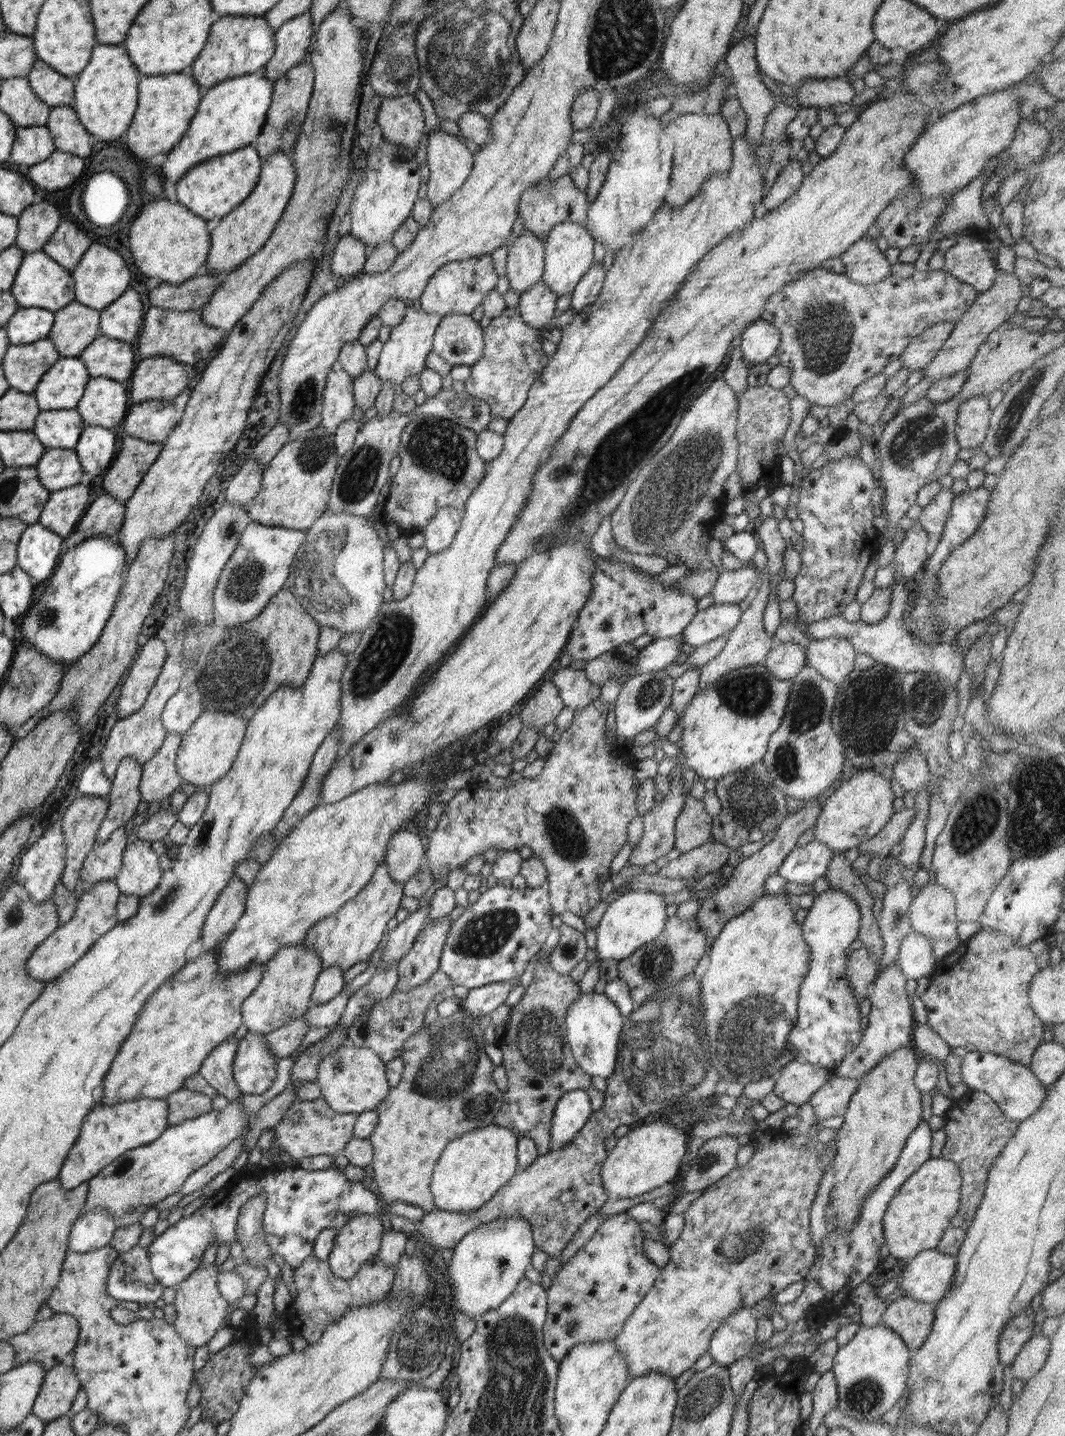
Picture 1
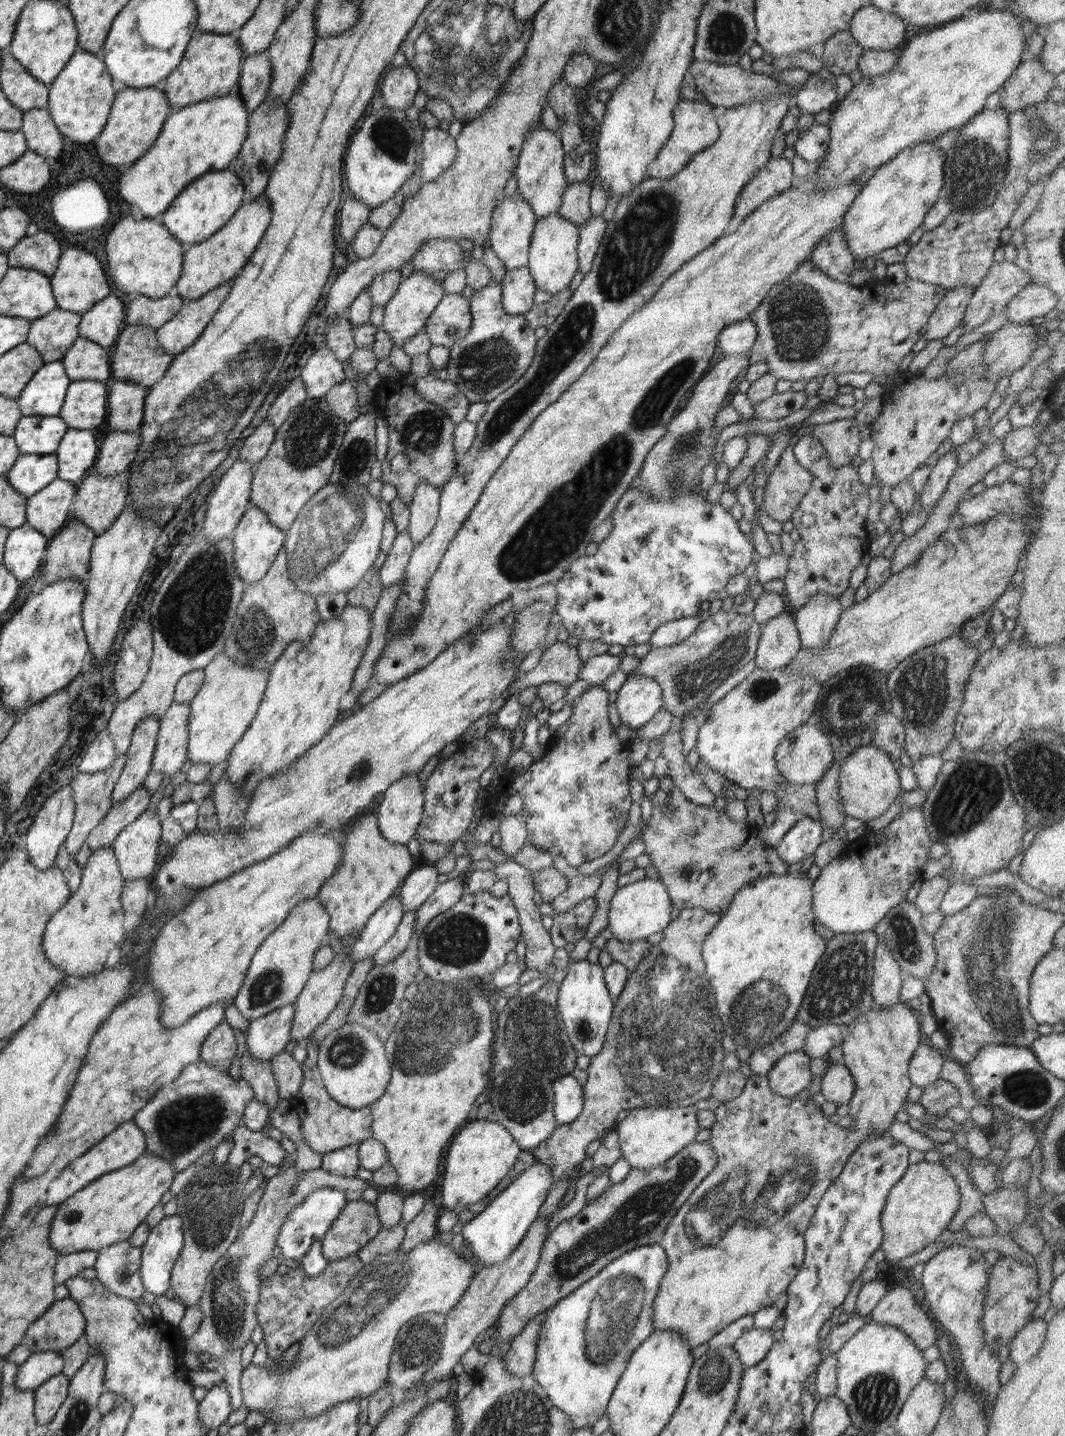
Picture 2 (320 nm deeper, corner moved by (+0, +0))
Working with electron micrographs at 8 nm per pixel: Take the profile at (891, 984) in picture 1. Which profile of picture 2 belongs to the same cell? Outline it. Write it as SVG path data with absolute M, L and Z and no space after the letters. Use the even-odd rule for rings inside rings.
M879 936L873 956L871 995L878 1007L889 1007L900 1001L904 973L892 956L886 941Z

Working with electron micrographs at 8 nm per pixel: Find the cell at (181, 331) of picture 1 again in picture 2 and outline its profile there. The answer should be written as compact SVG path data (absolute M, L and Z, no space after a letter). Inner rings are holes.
M128 324L119 332L117 348L110 361L111 381L127 380L134 384L151 387L156 384L166 372L168 365L173 361L175 355L166 354L159 346L156 338L156 329L141 324Z

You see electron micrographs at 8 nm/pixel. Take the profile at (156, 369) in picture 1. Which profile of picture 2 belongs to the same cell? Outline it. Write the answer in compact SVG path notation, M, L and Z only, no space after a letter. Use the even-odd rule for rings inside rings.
M127 380L109 383L106 422L112 432L139 430L144 416L144 399L148 388Z

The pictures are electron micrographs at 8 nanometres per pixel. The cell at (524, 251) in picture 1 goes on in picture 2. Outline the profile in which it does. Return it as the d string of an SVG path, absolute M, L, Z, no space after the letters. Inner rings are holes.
M506 196L496 204L489 240L507 270L528 266L530 238L537 219L522 196Z

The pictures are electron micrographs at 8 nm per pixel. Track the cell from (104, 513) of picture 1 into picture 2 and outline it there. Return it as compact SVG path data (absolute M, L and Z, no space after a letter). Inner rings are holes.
M74 519L74 523L71 526L62 528L54 538L51 538L44 556L44 566L48 570L42 570L41 566L39 568L44 580L48 580L44 584L54 584L57 580L71 578L71 576L75 576L77 580L84 580L88 576L87 572L89 571L91 550L95 536L95 532L89 526Z

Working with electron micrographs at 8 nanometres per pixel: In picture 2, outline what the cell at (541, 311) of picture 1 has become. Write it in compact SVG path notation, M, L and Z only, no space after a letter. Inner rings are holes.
M527 266L507 270L501 286L501 303L509 315L524 315L535 306L534 292L537 288Z

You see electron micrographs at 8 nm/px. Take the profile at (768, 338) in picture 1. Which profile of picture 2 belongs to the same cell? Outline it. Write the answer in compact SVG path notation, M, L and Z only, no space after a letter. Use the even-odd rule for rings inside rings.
M749 318L727 324L718 335L717 346L725 355L749 355L757 337L757 328Z

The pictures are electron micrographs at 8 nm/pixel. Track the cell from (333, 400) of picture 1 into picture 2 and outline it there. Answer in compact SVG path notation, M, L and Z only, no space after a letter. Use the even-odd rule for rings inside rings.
M326 347L315 350L306 361L301 372L302 382L305 384L310 398L322 398L340 381L344 380L343 363Z

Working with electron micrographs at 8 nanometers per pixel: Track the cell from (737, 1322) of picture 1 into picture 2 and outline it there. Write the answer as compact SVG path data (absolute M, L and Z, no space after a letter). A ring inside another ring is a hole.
M753 1328L736 1340L732 1348L737 1352L744 1368L757 1365L768 1354L774 1342L772 1335L771 1329Z

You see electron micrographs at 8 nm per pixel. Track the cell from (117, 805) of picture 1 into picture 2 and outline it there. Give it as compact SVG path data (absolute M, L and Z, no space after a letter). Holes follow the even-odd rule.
M147 716L138 721L131 736L131 746L126 754L123 771L113 788L111 796L113 804L124 800L144 783L152 769L158 733L159 720L156 717Z

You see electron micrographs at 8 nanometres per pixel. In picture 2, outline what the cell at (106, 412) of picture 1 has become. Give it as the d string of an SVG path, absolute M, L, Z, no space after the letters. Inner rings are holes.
M94 379L71 381L58 415L69 428L94 431L107 420L108 386Z

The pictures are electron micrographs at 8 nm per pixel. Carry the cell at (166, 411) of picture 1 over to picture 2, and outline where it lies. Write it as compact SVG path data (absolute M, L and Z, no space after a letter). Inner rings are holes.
M139 430L136 432L112 432L106 436L99 449L99 456L93 470L100 476L116 476L124 472L135 459L141 441Z

